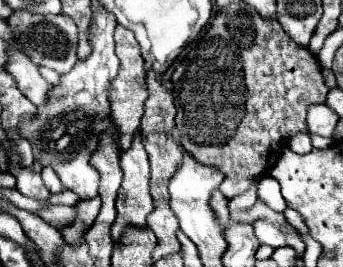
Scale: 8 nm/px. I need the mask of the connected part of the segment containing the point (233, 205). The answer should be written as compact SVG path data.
M254 182L254 186L252 186L252 188L250 188L250 190L246 192L246 194L242 194L242 196L236 196L236 198L232 198L232 200L228 202L230 214L239 210L245 210L250 208L252 204L256 204L256 200L256 182Z

